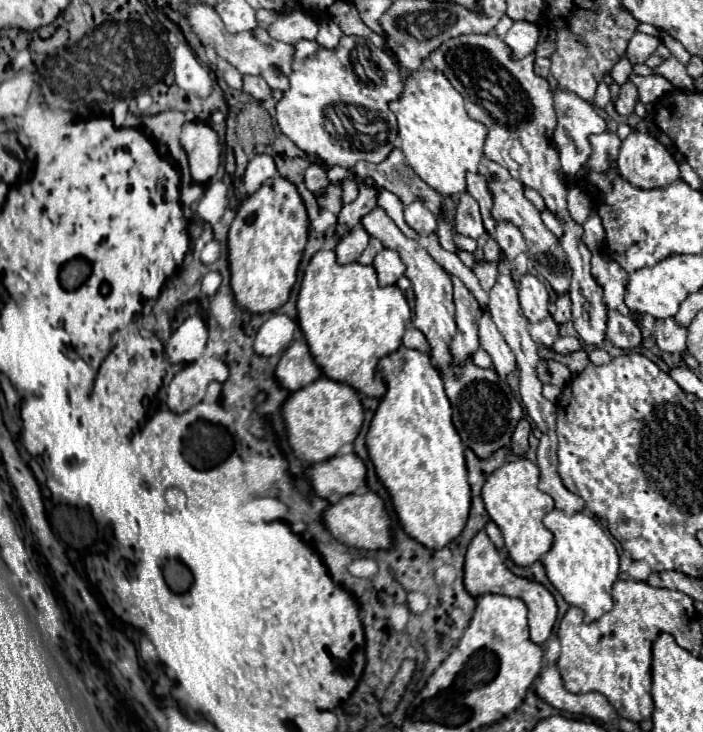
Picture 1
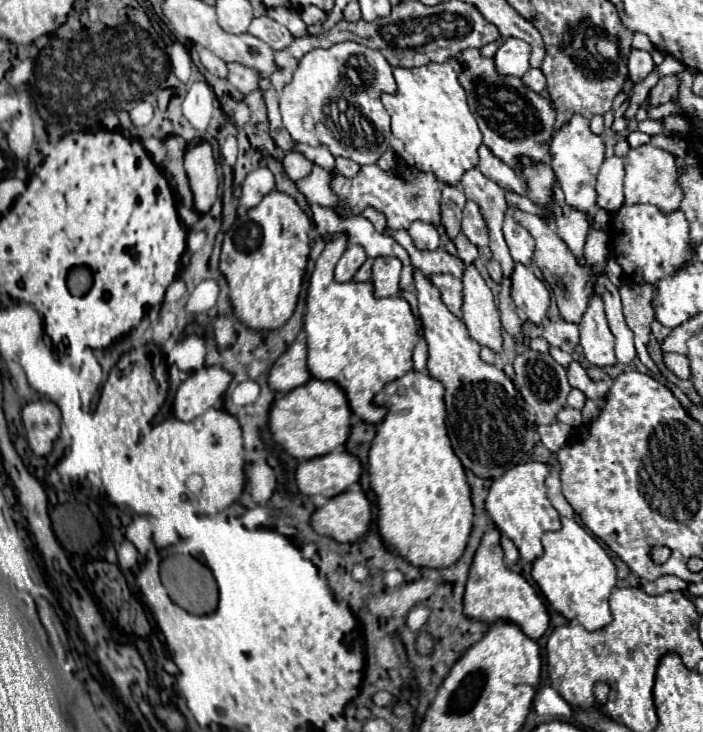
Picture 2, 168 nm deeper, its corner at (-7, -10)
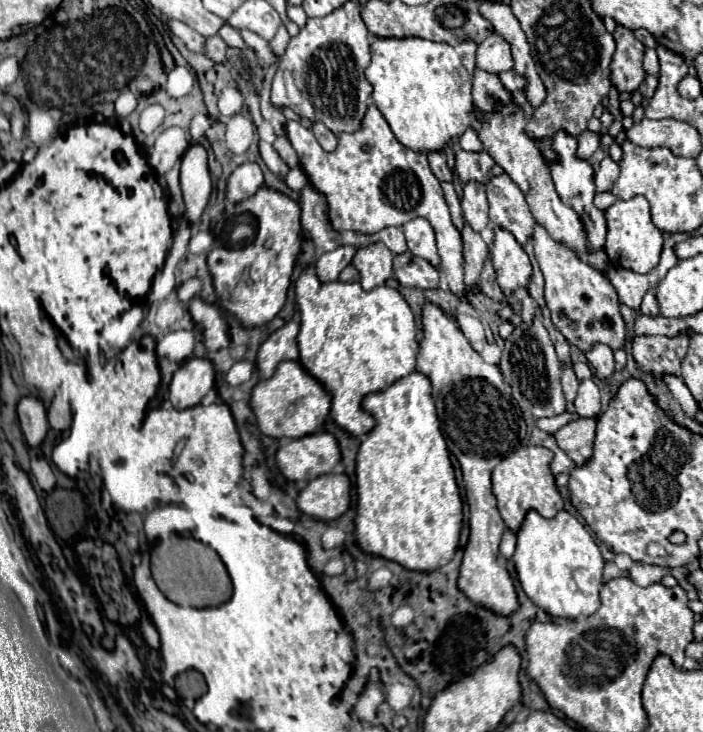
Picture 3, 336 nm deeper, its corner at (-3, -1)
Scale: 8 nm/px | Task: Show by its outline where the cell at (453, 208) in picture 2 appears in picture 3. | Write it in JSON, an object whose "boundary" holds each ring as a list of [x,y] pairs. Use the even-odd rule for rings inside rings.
{"boundary":[[[427,153],[427,161],[429,161],[429,167],[433,171],[433,175],[437,179],[443,179],[443,181],[451,181],[451,171],[445,163],[445,153]]]}

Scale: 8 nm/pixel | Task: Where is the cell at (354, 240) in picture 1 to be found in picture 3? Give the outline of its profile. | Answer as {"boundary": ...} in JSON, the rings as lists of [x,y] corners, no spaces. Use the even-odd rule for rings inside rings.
{"boundary":[[[343,245],[343,247],[337,247],[335,251],[321,253],[321,257],[315,261],[315,267],[313,267],[319,281],[323,281],[323,283],[335,281],[339,277],[339,273],[351,263],[355,251],[357,249],[351,245]]]}

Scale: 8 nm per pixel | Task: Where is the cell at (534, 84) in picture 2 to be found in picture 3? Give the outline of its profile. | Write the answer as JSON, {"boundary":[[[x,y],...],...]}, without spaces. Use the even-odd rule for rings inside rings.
{"boundary":[[[513,69],[503,71],[503,73],[499,75],[499,81],[503,81],[503,87],[505,87],[507,91],[517,91],[517,89],[523,89],[523,87],[525,87],[525,79],[523,79],[519,73],[515,73]]]}

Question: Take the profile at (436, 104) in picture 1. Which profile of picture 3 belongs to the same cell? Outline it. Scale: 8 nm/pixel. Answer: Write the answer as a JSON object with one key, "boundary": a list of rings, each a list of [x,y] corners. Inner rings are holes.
{"boundary":[[[371,35],[371,63],[365,69],[365,77],[373,87],[373,101],[389,123],[393,135],[399,143],[413,151],[441,151],[453,137],[459,137],[465,129],[475,125],[473,117],[473,71],[475,71],[475,51],[477,45],[473,41],[463,41],[459,45],[447,45],[437,41],[427,41],[419,37],[375,37]]]}

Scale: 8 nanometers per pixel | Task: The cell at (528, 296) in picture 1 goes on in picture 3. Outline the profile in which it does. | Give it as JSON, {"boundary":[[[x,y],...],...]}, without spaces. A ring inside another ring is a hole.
{"boundary":[[[495,229],[491,259],[497,273],[497,283],[501,285],[505,295],[517,291],[519,287],[527,287],[531,277],[531,263],[523,247],[509,231]]]}

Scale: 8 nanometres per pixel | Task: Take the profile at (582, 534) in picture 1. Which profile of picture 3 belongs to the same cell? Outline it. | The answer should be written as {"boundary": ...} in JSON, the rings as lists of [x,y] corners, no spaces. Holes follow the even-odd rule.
{"boundary":[[[527,511],[523,525],[517,529],[517,547],[513,553],[513,563],[521,589],[539,609],[553,617],[575,619],[579,615],[593,615],[599,609],[599,587],[603,575],[603,557],[595,545],[591,533],[567,511],[559,511],[553,519],[541,517],[537,511]]]}

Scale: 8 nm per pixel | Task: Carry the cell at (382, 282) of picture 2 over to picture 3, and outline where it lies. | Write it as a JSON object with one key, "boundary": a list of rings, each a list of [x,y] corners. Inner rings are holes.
{"boundary":[[[383,243],[357,249],[351,263],[359,271],[361,287],[365,291],[383,285],[393,275],[393,253]]]}

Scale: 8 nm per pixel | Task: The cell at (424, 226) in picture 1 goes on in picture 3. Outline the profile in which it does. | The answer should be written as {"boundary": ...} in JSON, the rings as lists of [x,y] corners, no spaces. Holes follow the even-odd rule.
{"boundary":[[[417,217],[417,219],[403,225],[403,233],[405,233],[405,239],[407,239],[407,249],[413,255],[417,255],[417,257],[429,261],[431,265],[435,265],[435,269],[439,269],[435,233],[433,233],[433,227],[429,225],[429,221]]]}

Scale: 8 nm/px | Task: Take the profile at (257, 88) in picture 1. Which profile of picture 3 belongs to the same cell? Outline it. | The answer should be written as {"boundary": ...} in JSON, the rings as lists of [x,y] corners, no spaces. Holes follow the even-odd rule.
{"boundary":[[[215,35],[215,37],[207,37],[205,39],[205,45],[203,45],[203,51],[205,51],[205,55],[209,57],[209,59],[213,59],[213,61],[217,61],[217,63],[225,63],[225,41],[219,37],[219,35]]]}

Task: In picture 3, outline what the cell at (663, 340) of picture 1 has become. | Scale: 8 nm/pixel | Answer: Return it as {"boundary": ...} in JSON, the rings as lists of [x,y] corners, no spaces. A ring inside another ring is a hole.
{"boundary":[[[653,291],[645,293],[643,303],[641,303],[641,313],[643,315],[657,315],[659,313],[659,305],[657,305],[657,299],[655,299]]]}

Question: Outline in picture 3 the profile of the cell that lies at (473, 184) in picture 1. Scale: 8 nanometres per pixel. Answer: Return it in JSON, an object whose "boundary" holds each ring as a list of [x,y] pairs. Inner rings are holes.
{"boundary":[[[463,149],[455,151],[455,171],[457,171],[461,183],[465,183],[465,181],[487,183],[489,169],[493,165],[495,165],[495,161],[487,151],[479,151],[479,153],[463,151]]]}

